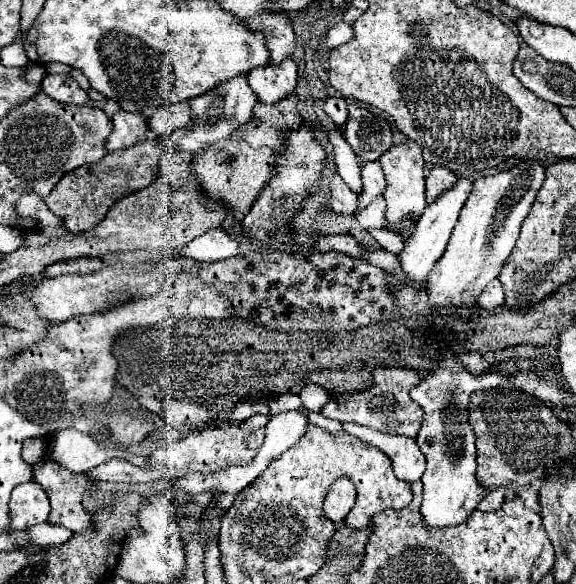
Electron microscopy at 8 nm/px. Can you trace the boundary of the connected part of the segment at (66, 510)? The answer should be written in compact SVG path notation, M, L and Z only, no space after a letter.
M43 459L41 463L33 465L33 469L41 469L33 471L33 477L41 487L51 491L51 513L47 521L73 533L87 529L91 525L91 517L79 505L79 493L91 485L89 477L85 473L71 473L51 459Z

